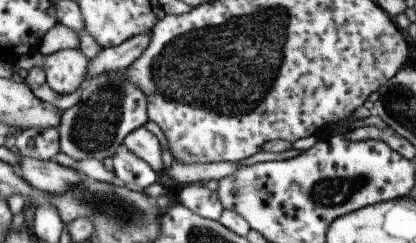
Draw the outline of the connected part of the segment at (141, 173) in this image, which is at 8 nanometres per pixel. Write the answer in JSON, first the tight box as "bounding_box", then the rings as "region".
{"bounding_box":[112,147,161,190],"region":[[[121,147],[112,156],[112,162],[116,180],[120,182],[120,185],[144,190],[147,186],[161,180],[161,176],[157,175],[147,162],[126,148]]]}

